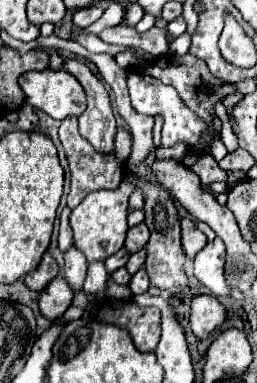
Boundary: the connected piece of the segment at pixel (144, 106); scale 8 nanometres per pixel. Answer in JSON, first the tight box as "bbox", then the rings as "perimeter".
{"bbox":[128,71,206,147],"perimeter":[[[130,71],[128,75],[128,89],[130,89],[130,99],[132,99],[132,105],[138,113],[144,113],[144,115],[160,115],[164,119],[164,129],[162,129],[162,147],[172,147],[174,143],[178,141],[186,141],[190,147],[198,143],[206,123],[202,123],[202,119],[190,111],[188,107],[184,107],[182,99],[178,97],[176,89],[148,77],[148,75],[142,75],[140,71]]]}

